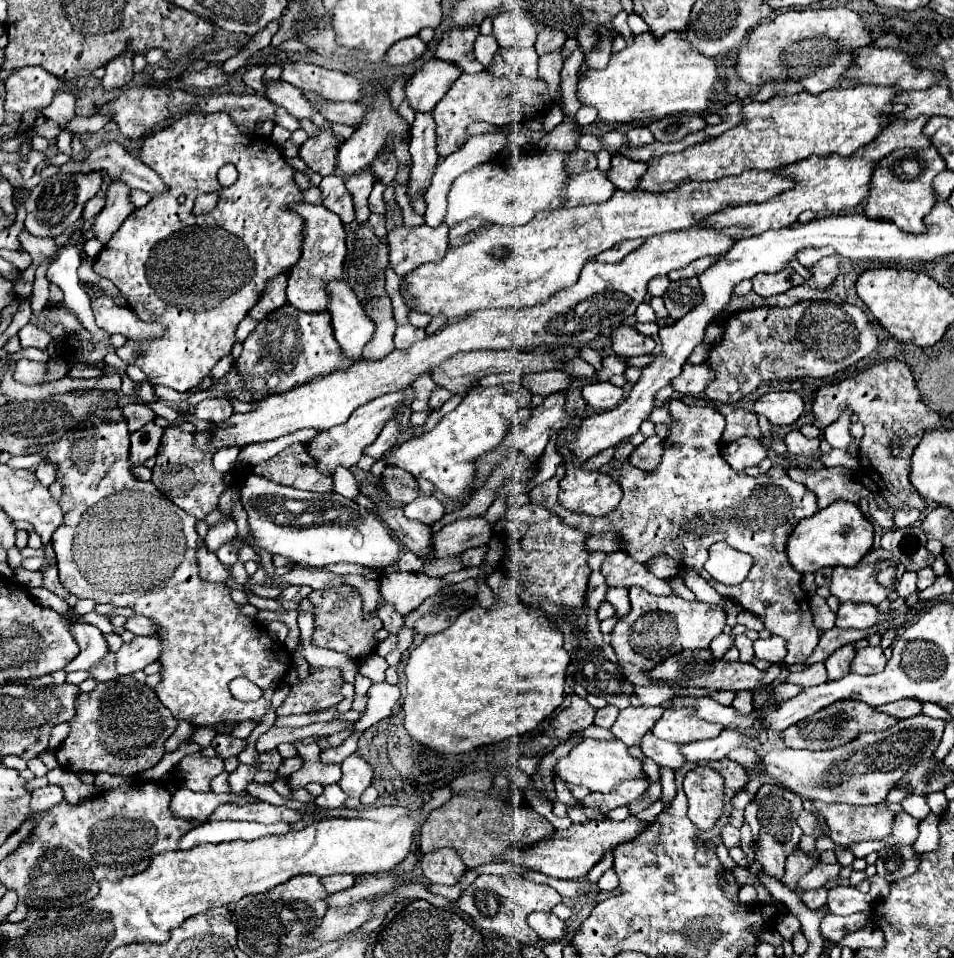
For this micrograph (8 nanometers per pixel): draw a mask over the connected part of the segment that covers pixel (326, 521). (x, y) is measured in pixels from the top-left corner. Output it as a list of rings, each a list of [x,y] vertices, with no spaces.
[[[246,473],[240,479],[240,495],[256,545],[270,549],[272,555],[286,555],[296,563],[312,567],[356,563],[372,569],[388,567],[400,557],[400,543],[390,535],[378,515],[338,493],[300,491]]]

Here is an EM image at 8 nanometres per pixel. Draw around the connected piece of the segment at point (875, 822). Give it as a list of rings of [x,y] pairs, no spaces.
[[[814,801],[814,811],[818,811],[830,825],[830,839],[836,845],[848,847],[848,845],[856,845],[862,841],[878,841],[878,839],[888,837],[892,833],[892,823],[894,823],[896,815],[902,813],[902,805],[882,801],[882,803],[870,805],[870,807],[854,807],[854,805],[832,805],[832,803],[824,803],[824,801]]]

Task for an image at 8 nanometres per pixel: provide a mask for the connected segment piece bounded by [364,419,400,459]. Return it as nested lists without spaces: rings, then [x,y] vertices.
[[[391,419],[384,425],[382,433],[378,435],[378,439],[376,439],[364,453],[370,455],[370,457],[374,457],[374,459],[382,459],[382,455],[384,455],[390,447],[396,445],[398,437],[400,437],[400,425]]]

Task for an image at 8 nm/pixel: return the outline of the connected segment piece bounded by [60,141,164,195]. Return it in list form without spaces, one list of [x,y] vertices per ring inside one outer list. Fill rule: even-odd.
[[[114,141],[98,145],[92,151],[92,155],[84,161],[68,161],[68,163],[60,167],[62,173],[106,171],[112,181],[124,181],[124,185],[128,185],[130,189],[138,187],[150,195],[164,191],[164,183],[150,171],[148,166],[140,163],[139,154],[130,154],[120,143]]]

